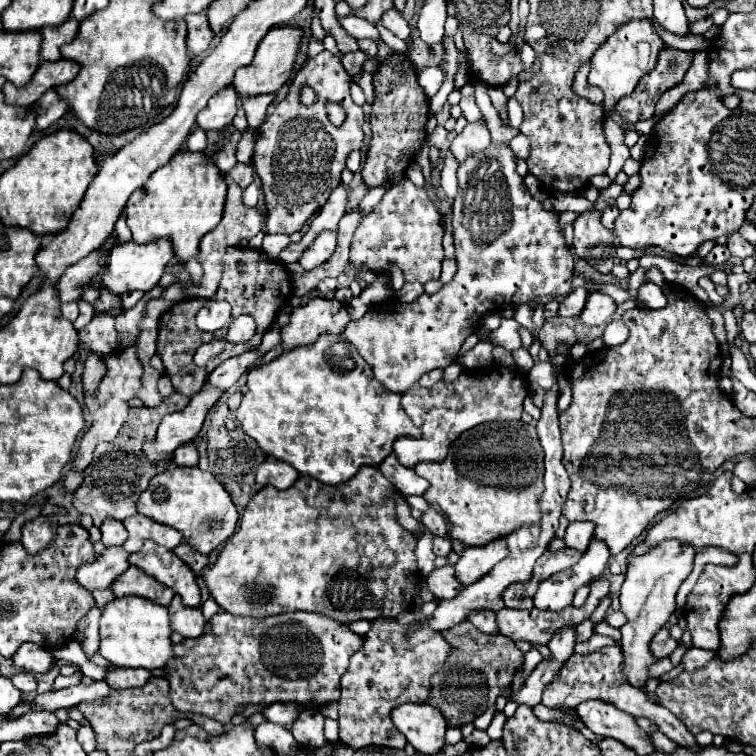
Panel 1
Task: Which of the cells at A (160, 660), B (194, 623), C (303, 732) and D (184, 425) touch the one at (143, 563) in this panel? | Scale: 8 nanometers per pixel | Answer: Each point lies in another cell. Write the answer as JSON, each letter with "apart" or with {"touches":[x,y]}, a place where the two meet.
{"A":"apart","B":{"touches":[183,602]},"C":"apart","D":"apart"}

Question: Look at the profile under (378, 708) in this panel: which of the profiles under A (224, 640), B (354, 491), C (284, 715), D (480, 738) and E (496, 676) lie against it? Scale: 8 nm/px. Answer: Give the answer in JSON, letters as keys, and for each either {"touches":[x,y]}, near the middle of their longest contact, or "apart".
{"A":{"touches":[346,668]},"B":{"touches":[383,616]},"C":"apart","D":"apart","E":{"touches":[444,664]}}

